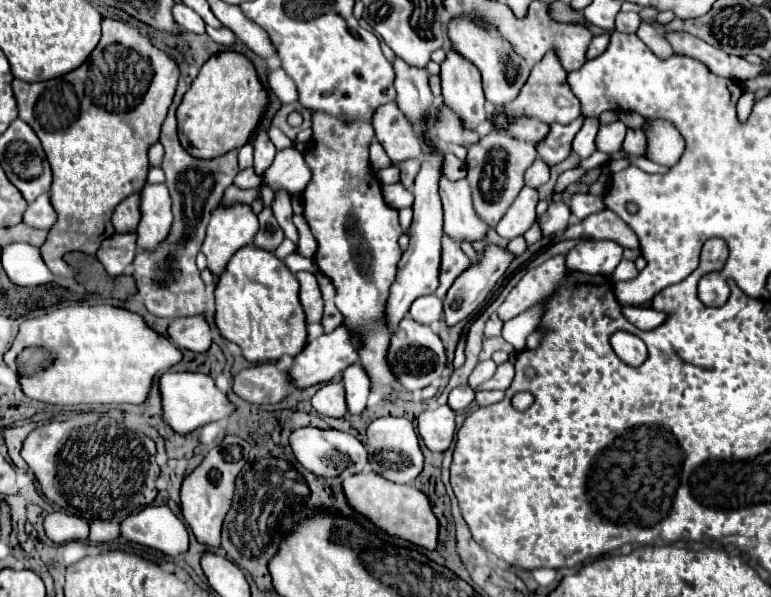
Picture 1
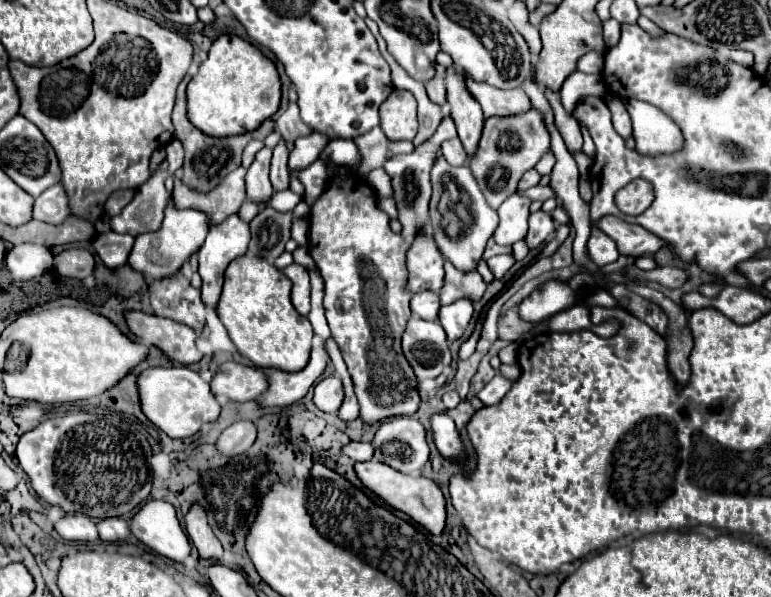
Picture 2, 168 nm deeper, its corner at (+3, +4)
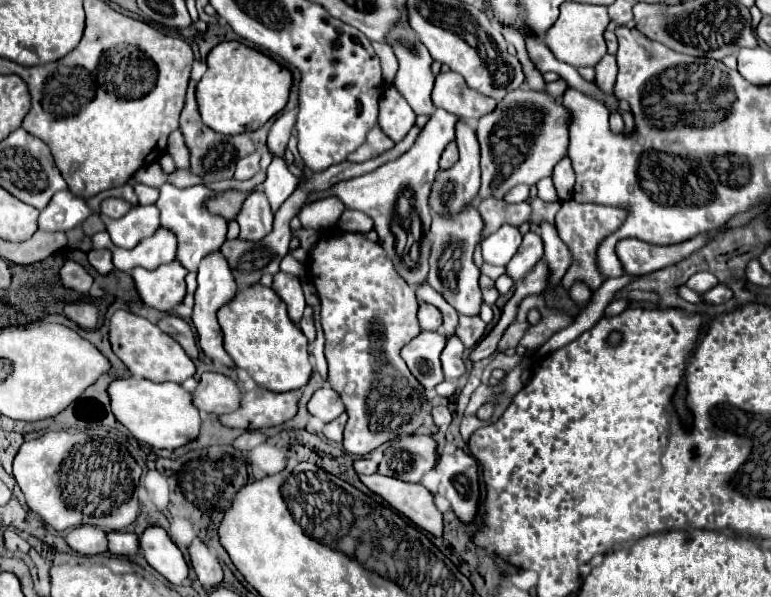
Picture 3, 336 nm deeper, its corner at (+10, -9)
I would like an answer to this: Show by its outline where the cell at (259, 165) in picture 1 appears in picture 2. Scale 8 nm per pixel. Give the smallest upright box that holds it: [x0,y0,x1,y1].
[246,147,274,203]

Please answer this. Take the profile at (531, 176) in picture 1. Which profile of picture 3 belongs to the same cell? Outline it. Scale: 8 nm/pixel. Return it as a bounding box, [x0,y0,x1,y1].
[505,186,529,204]

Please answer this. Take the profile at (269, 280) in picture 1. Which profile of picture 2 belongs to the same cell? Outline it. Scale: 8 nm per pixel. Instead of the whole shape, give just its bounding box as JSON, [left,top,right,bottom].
[216,257,312,371]

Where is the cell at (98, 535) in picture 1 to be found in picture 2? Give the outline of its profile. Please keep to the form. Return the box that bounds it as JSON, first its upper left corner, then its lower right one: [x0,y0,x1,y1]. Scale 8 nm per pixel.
[98,517,130,541]

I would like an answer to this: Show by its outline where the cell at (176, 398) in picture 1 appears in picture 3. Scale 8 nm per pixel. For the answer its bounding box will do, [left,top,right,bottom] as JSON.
[107,378,199,450]

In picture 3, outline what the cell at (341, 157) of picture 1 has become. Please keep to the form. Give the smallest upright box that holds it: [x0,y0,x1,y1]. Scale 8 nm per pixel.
[309,234,427,456]

